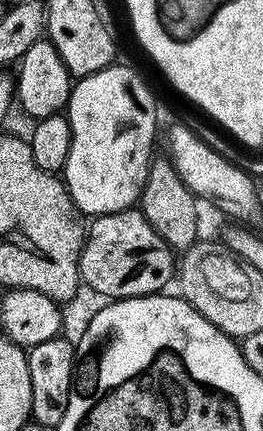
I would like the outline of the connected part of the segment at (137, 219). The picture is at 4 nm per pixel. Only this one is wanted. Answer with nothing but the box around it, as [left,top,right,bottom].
[80,208,178,300]

